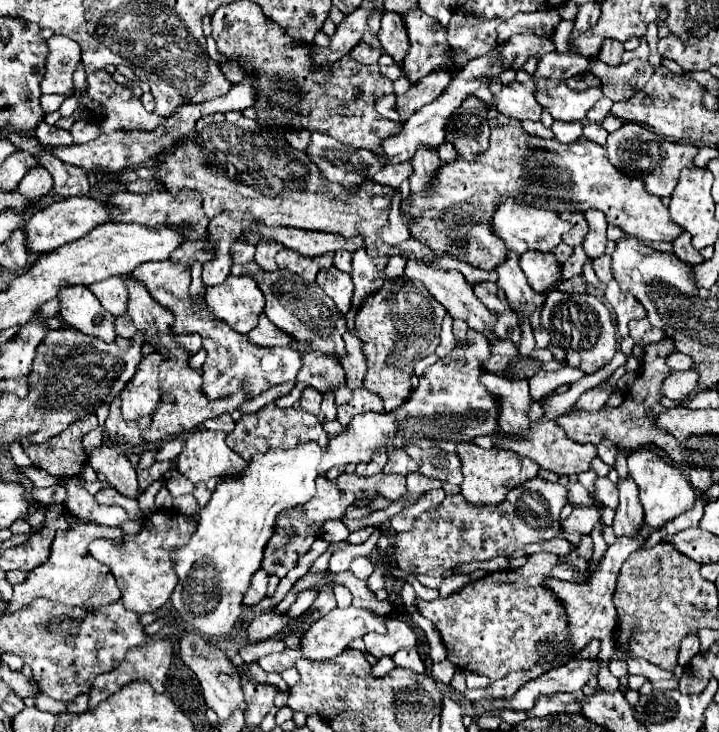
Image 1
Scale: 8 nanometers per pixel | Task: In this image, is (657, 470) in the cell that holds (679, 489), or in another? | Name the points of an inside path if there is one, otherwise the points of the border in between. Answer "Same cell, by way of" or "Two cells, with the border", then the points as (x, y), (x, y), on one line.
Same cell, by way of (671, 477)

